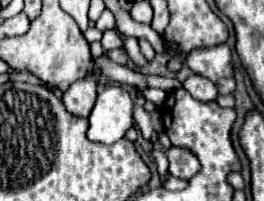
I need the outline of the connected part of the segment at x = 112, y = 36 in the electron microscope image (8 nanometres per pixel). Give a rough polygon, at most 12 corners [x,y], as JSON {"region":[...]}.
{"region":[[105,31],[103,49],[121,49],[117,31]]}

